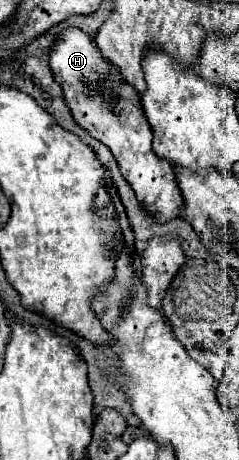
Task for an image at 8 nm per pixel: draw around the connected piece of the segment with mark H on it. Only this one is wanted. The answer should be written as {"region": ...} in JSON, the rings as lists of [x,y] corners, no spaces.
{"region":[[[77,27],[65,29],[55,41],[49,67],[55,75],[55,81],[63,89],[65,103],[75,121],[87,129],[91,137],[99,139],[111,149],[115,161],[119,163],[121,175],[131,183],[139,203],[143,203],[143,207],[147,207],[147,211],[155,215],[159,223],[177,217],[179,209],[183,207],[183,197],[175,183],[175,165],[171,165],[167,159],[161,159],[151,149],[153,135],[137,91],[133,85],[125,83],[119,69],[101,55],[93,37]]]}

